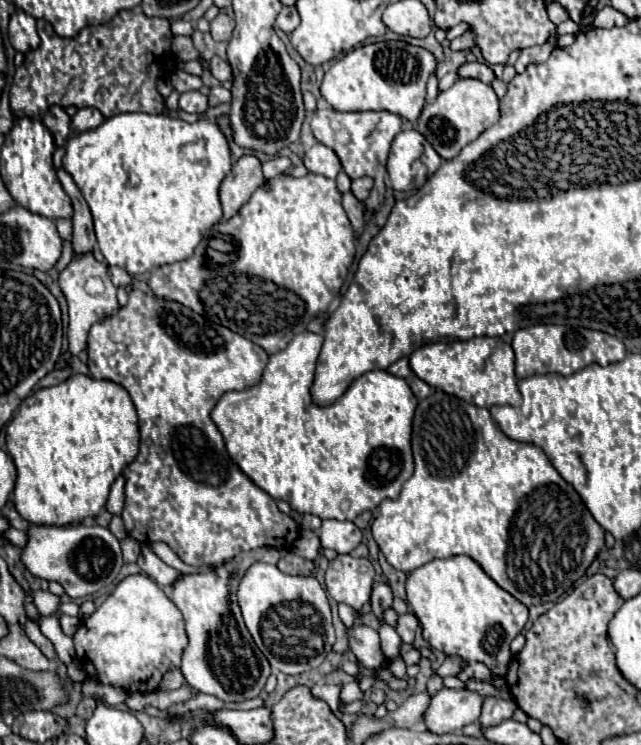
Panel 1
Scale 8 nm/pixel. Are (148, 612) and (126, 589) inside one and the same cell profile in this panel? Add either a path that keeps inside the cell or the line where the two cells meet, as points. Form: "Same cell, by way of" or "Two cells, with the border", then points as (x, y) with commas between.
Same cell, by way of (138, 601)

